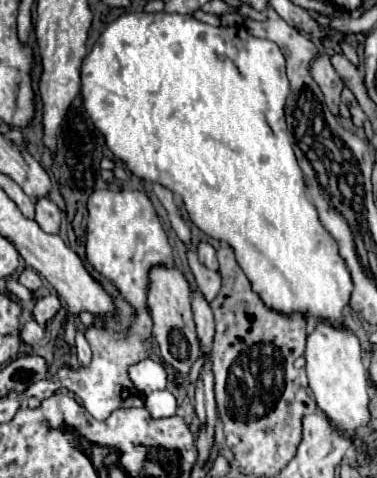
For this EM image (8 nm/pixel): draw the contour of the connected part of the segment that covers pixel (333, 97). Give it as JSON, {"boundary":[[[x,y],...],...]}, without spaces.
{"boundary":[[[320,54],[312,60],[310,66],[310,74],[316,80],[316,84],[320,86],[328,108],[332,108],[334,114],[338,114],[338,104],[340,104],[340,92],[344,88],[344,82],[340,80],[340,76],[336,74],[336,70],[332,68],[330,56],[328,54]]]}

